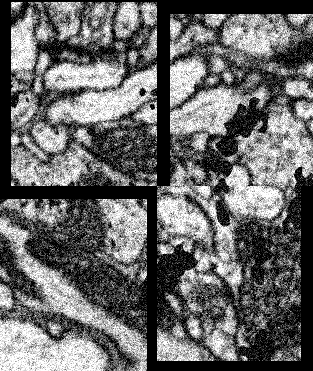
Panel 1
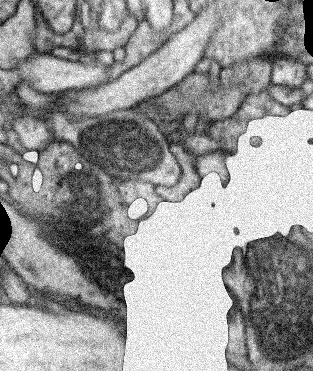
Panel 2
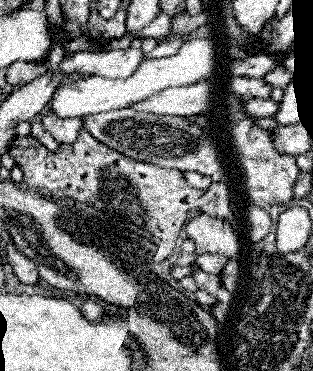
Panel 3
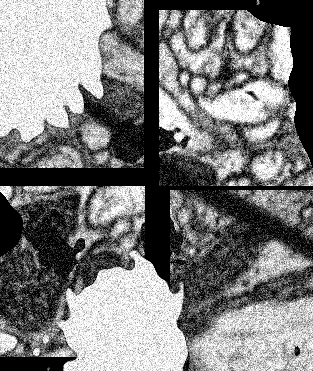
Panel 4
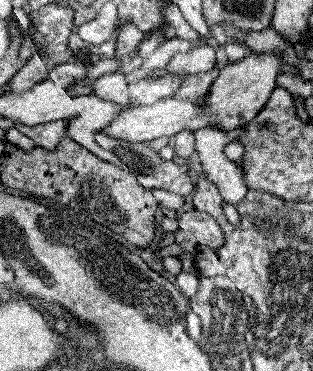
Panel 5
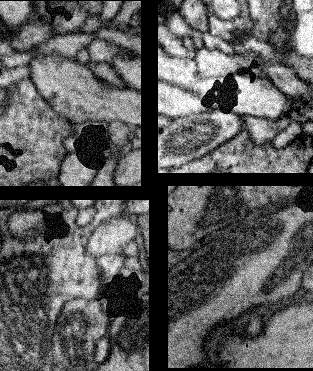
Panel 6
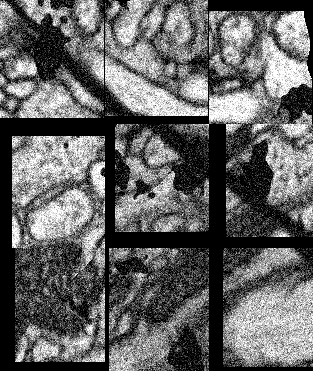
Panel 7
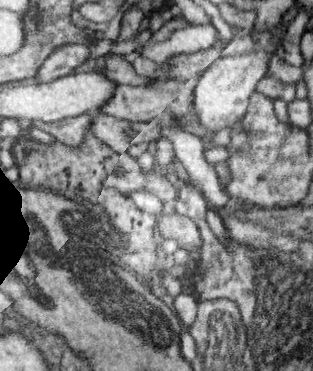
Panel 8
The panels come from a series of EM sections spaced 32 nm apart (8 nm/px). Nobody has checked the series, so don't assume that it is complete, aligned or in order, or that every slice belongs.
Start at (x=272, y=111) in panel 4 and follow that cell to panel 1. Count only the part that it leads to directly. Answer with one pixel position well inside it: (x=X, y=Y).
(x=62, y=77)

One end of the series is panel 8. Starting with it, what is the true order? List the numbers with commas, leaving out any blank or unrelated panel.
8, 5, 6, 3, 1, 7, 2, 4

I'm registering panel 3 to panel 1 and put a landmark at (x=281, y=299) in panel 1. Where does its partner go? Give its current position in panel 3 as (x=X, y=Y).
(x=263, y=321)

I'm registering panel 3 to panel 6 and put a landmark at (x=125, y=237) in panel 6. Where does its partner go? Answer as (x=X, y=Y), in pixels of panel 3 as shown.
(x=198, y=233)

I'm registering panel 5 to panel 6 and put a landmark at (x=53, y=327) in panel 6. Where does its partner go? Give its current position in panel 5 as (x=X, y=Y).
(x=243, y=304)

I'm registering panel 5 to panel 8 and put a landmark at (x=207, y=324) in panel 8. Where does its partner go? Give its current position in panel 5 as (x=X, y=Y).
(x=210, y=301)

